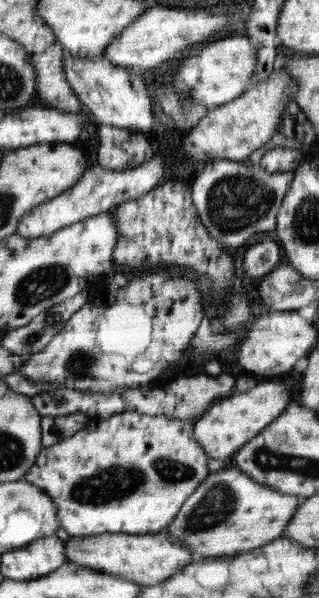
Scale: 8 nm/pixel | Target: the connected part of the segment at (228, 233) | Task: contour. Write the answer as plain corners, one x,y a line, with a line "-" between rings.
210,161
200,168
192,181
192,199
199,209
204,227
230,252
244,246
250,237
264,231
277,229
277,213
284,203
288,186
292,185
294,171
270,174
265,169
253,167
249,161

